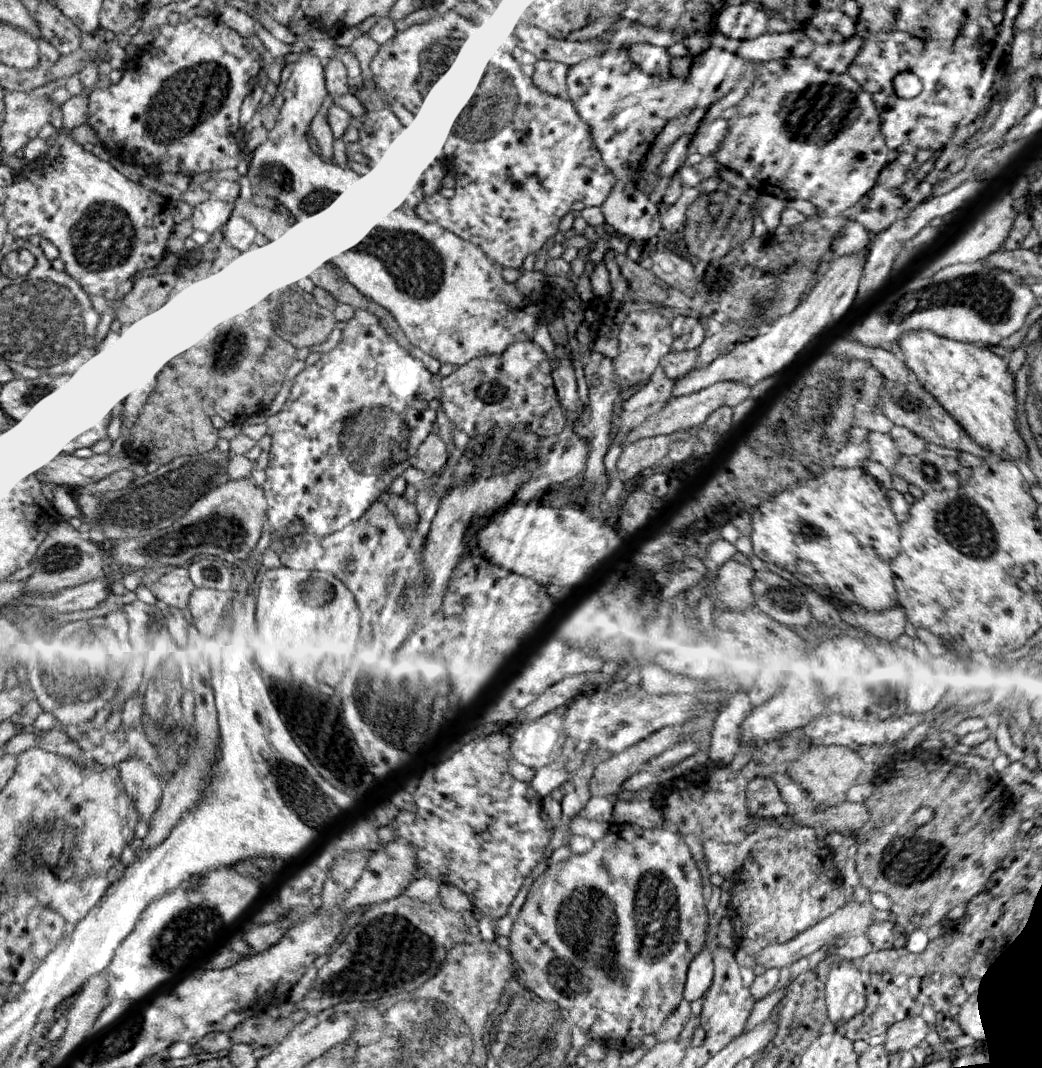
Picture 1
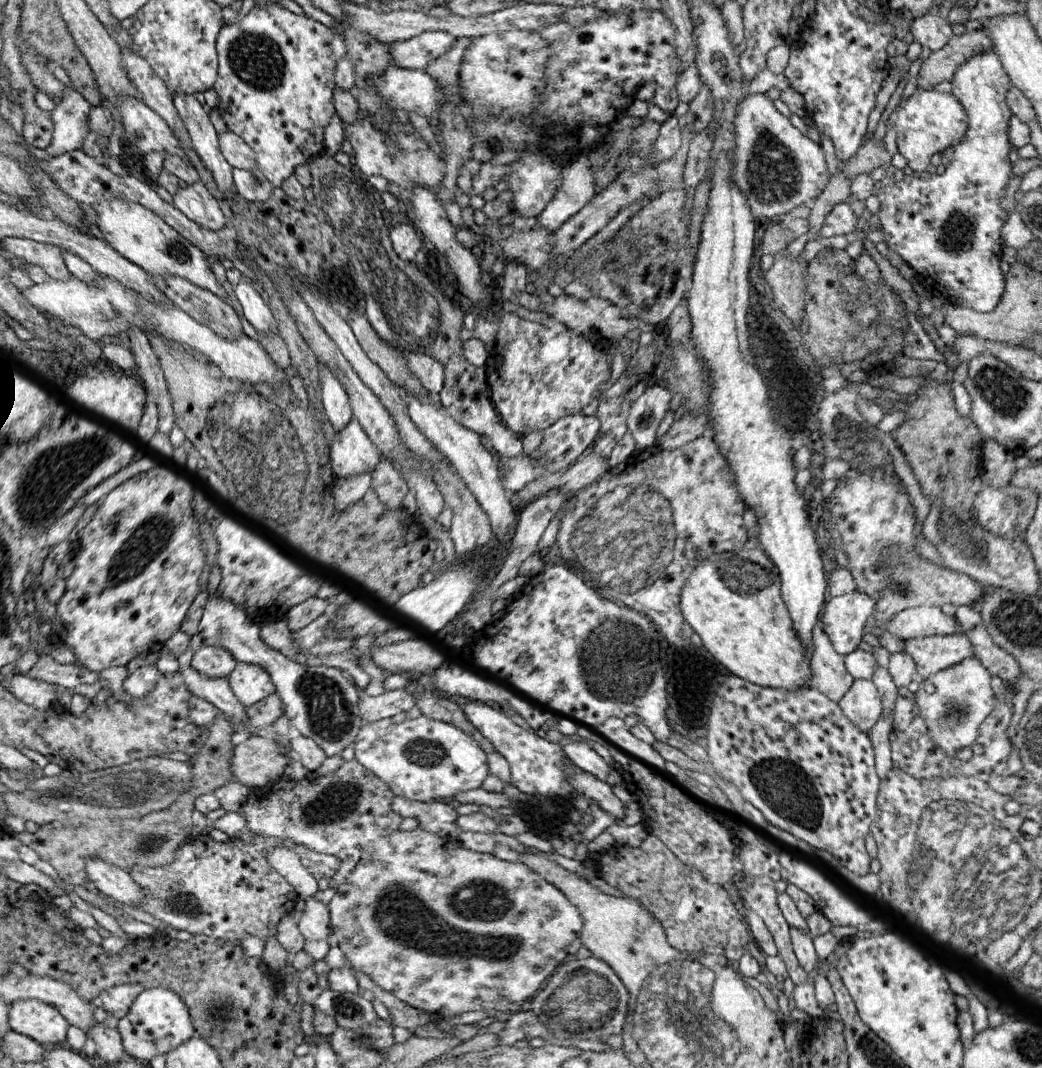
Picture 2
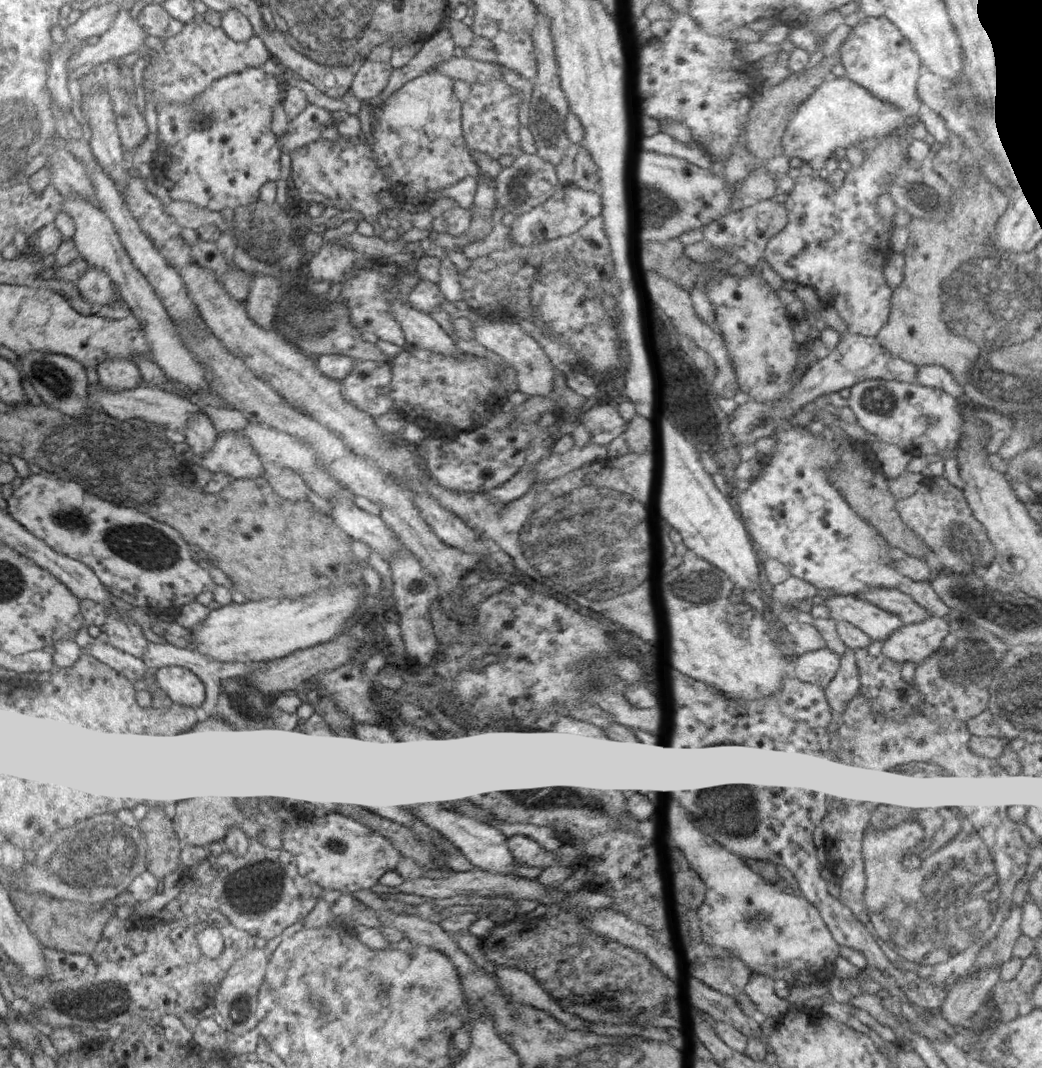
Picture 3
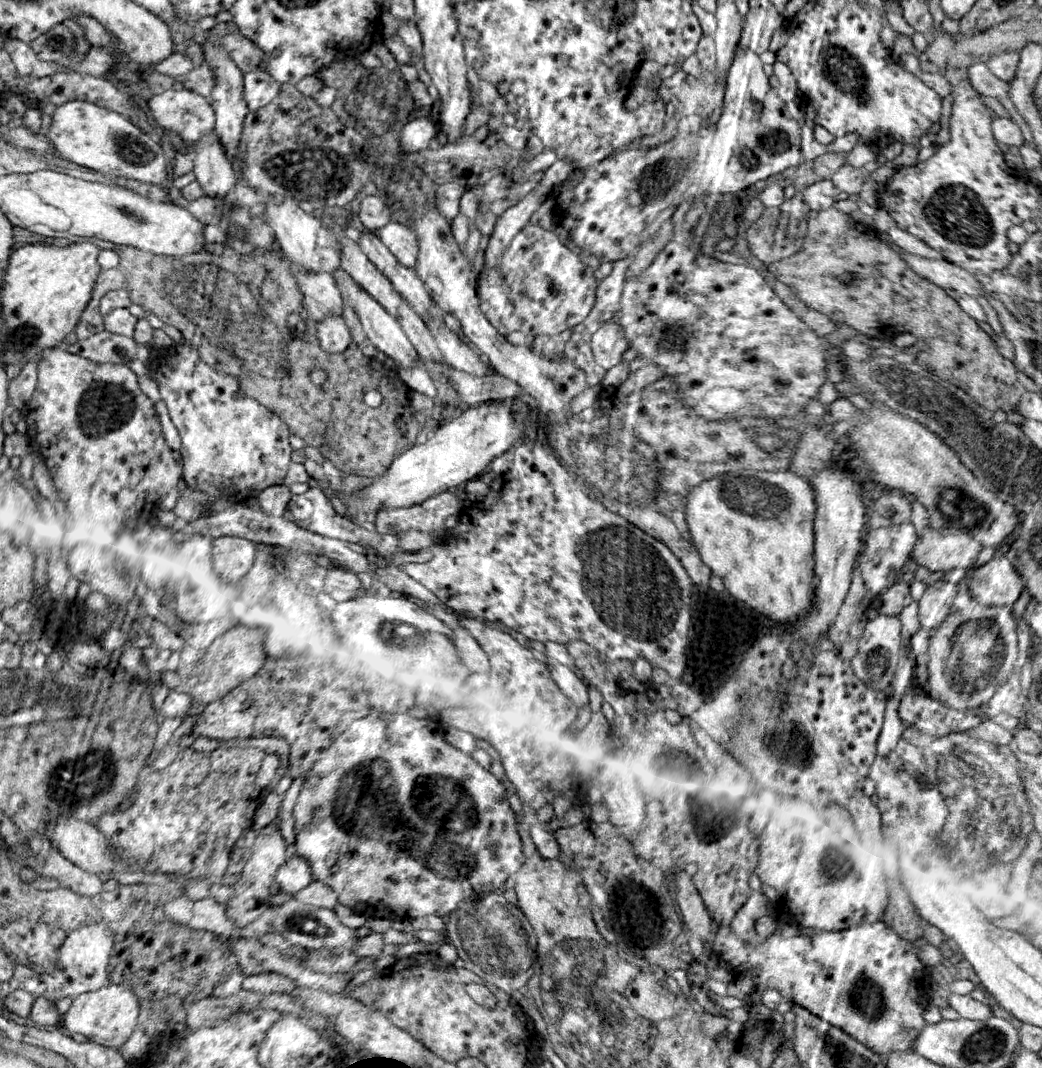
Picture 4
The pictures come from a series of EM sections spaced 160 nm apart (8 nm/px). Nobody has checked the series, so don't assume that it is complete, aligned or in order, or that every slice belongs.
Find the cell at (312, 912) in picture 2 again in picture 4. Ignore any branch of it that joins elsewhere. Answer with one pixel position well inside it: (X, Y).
(250, 903)

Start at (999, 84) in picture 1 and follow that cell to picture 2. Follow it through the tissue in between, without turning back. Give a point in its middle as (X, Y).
(178, 36)

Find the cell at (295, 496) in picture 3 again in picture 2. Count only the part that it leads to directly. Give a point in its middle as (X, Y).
(388, 485)

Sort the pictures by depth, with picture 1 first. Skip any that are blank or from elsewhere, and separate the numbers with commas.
1, 4, 2, 3

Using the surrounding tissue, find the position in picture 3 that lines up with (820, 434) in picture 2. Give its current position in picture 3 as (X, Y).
(729, 449)

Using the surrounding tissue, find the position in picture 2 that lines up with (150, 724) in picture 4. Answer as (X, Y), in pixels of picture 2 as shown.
(183, 812)

